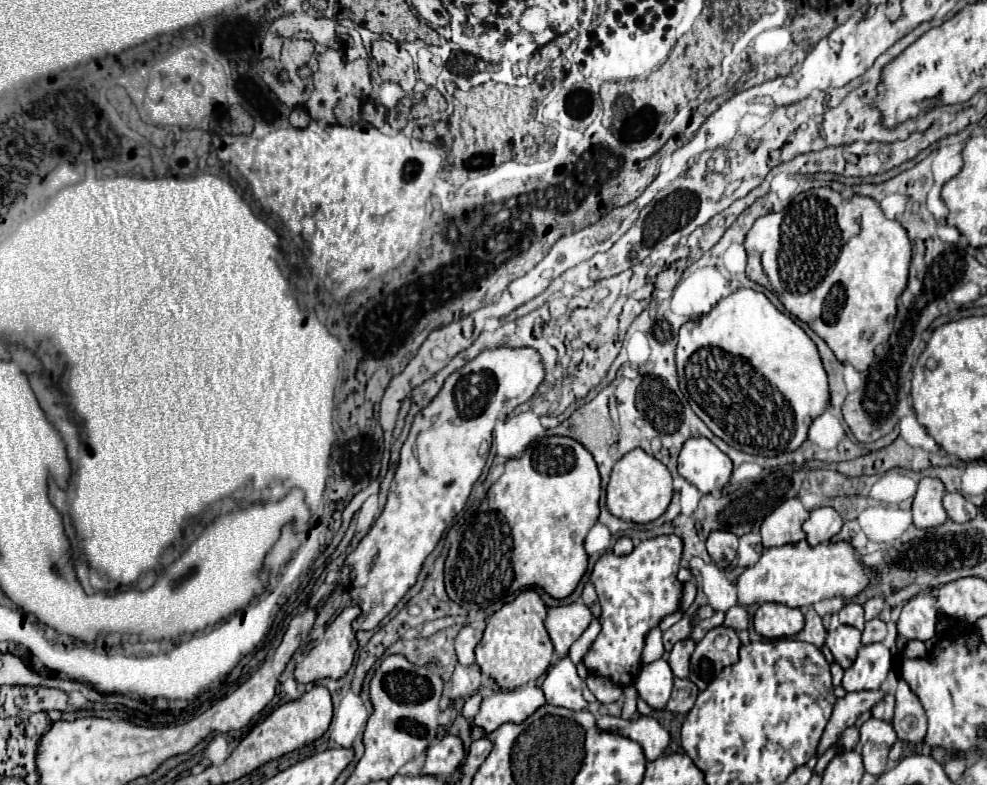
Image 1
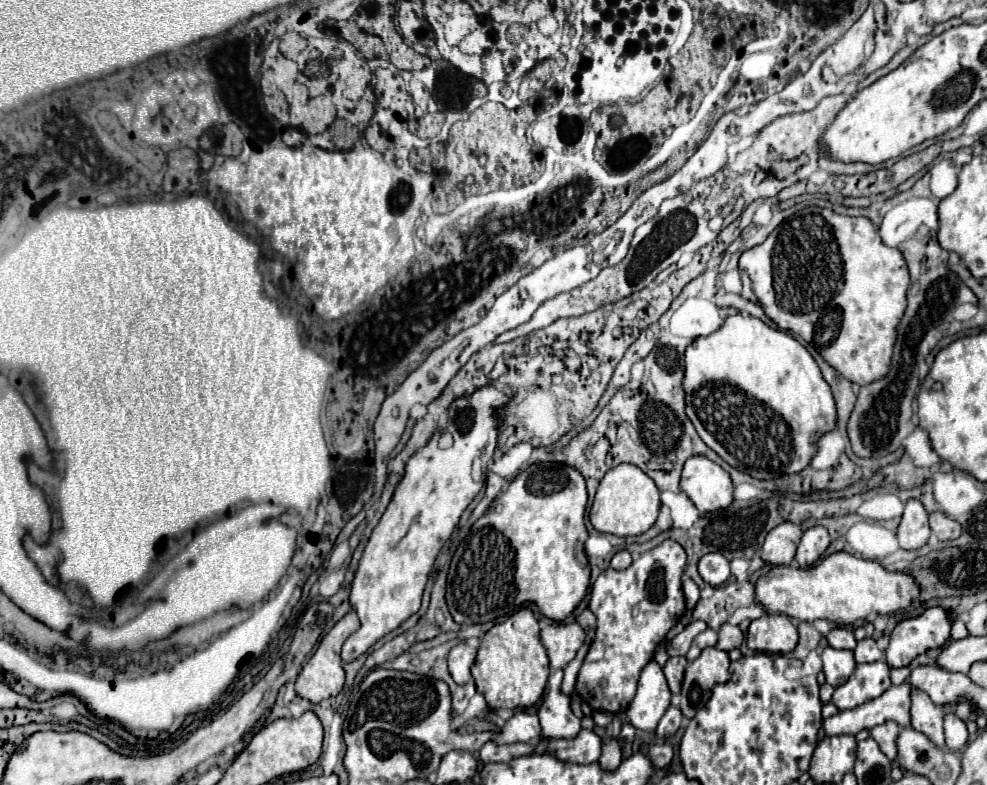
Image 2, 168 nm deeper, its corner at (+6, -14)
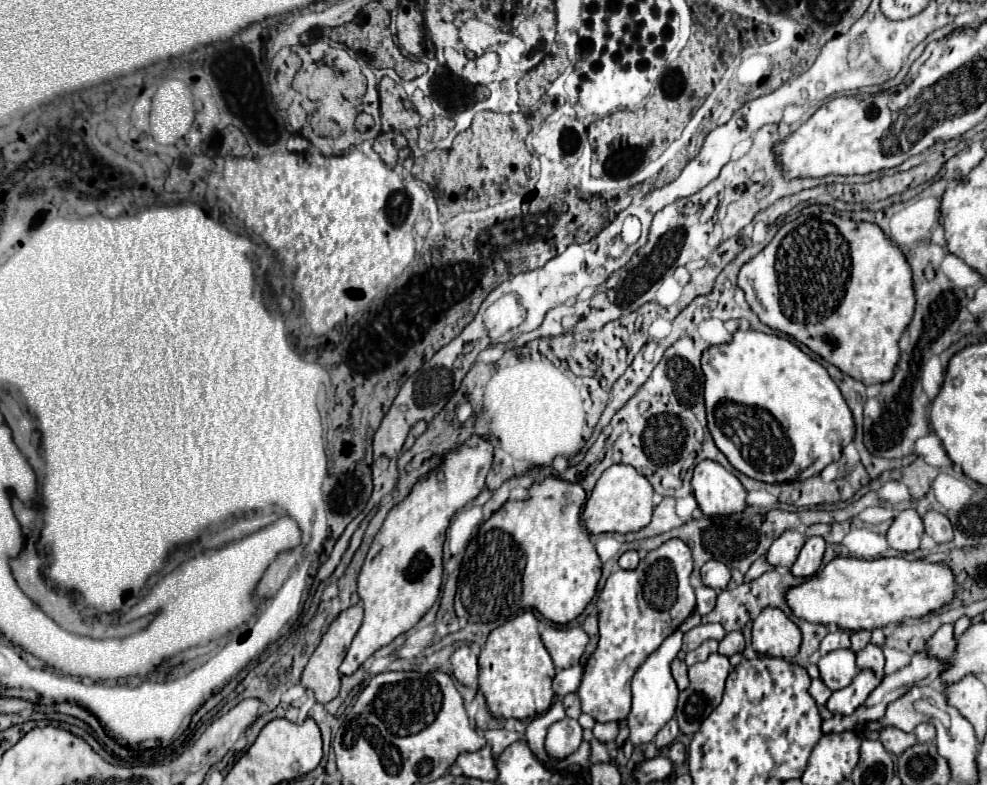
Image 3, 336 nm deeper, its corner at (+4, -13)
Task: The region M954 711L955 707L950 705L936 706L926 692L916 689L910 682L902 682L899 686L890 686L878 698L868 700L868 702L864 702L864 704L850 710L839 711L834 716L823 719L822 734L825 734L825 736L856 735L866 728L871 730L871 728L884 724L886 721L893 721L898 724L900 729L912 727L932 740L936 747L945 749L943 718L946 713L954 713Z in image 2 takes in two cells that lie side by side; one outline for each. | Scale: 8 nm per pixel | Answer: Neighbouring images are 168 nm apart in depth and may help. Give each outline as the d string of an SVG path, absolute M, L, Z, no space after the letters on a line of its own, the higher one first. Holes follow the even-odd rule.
M910 682L890 686L878 698L823 719L822 734L856 735L861 730L871 730L886 721L896 722L900 729L911 727L912 693L913 686Z
M913 687L911 695L911 727L928 737L936 747L945 749L943 718L946 713L954 713L950 705L936 706L930 696Z

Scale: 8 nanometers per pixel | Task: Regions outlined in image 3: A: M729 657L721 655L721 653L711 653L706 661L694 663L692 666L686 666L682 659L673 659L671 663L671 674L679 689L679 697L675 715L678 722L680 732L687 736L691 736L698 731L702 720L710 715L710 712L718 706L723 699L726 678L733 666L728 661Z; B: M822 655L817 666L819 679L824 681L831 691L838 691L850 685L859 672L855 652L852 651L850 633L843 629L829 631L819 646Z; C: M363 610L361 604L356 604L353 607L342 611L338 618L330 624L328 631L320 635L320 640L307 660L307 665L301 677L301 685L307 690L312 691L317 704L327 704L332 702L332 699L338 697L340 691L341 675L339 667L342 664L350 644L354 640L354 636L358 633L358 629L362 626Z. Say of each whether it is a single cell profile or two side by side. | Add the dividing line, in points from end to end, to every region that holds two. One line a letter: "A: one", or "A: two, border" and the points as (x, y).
A: two, border (688, 666), (688, 684), (679, 691)
B: two, border (850, 648), (836, 648), (829, 650), (822, 656)
C: one

